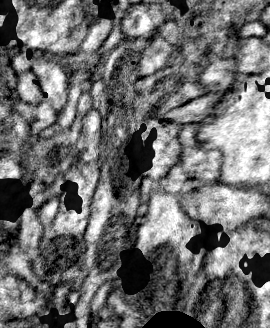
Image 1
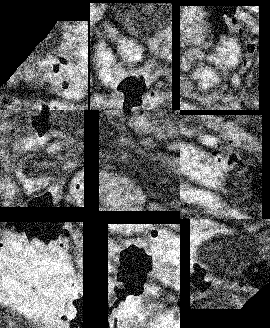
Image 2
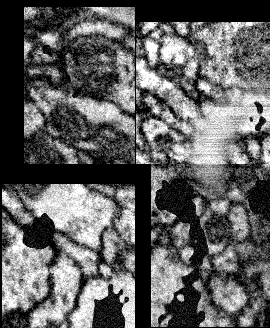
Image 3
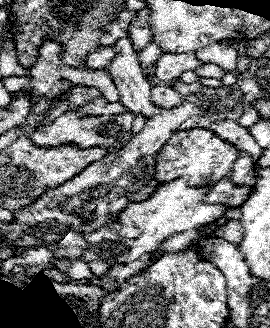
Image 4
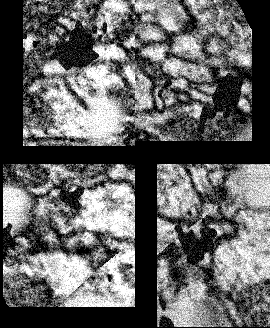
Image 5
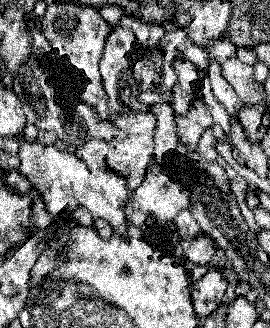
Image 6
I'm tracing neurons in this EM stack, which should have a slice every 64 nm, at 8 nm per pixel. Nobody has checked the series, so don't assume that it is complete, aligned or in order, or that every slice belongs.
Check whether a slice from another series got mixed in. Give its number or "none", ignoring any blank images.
none

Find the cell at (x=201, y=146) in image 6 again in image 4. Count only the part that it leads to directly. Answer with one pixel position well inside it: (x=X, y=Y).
(x=163, y=96)

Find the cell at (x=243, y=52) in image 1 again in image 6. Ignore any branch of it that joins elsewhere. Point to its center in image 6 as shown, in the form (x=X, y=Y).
(x=200, y=252)

